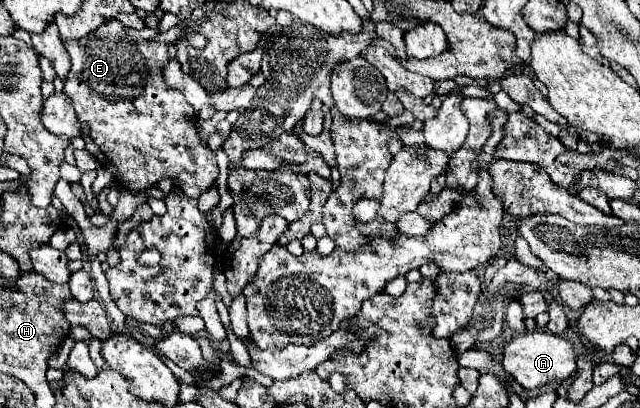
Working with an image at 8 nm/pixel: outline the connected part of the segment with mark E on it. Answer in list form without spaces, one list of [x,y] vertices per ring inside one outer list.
[[[117,20],[105,22],[81,40],[65,40],[63,44],[71,56],[71,72],[65,82],[65,92],[75,106],[85,150],[91,152],[123,188],[141,192],[163,178],[171,180],[173,186],[189,198],[199,198],[201,192],[211,188],[219,168],[213,152],[207,144],[203,144],[197,132],[197,116],[193,106],[185,100],[185,96],[181,96],[181,92],[169,88],[161,76],[161,70],[169,60],[169,44],[133,40],[127,36],[125,26]]]

